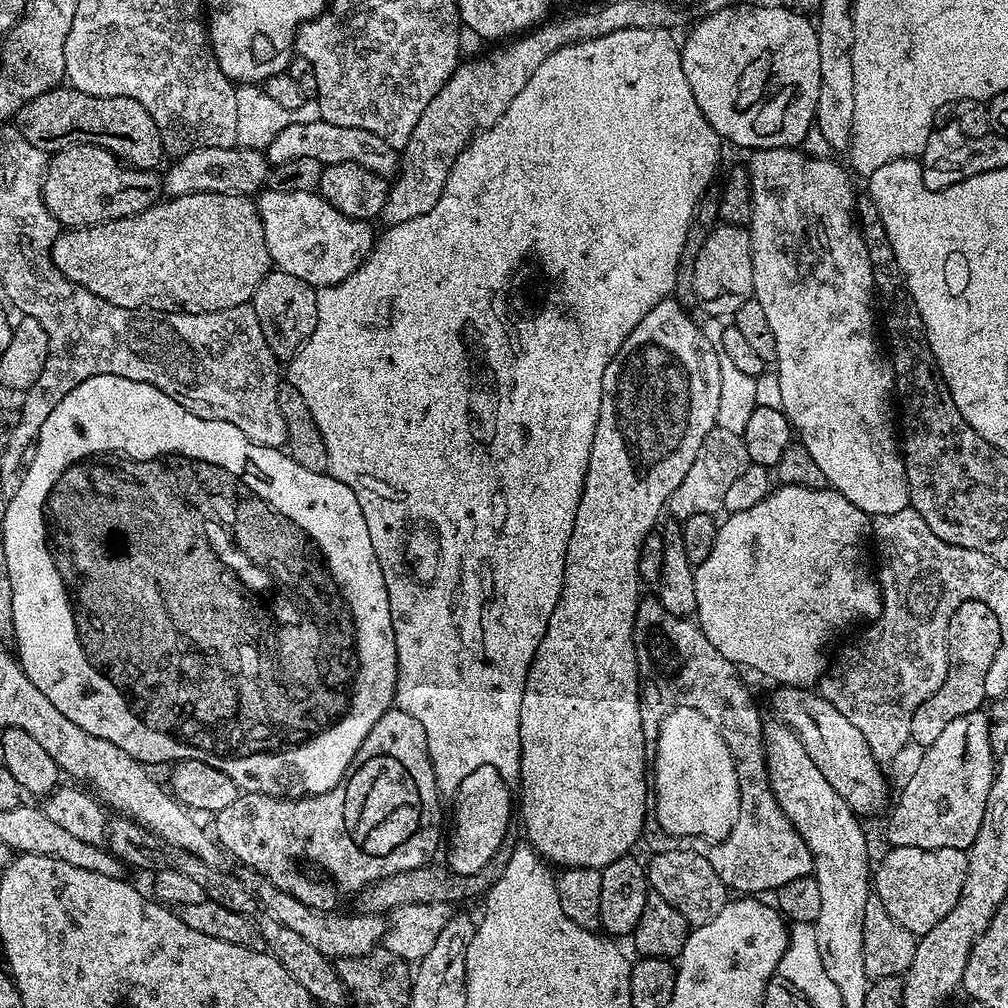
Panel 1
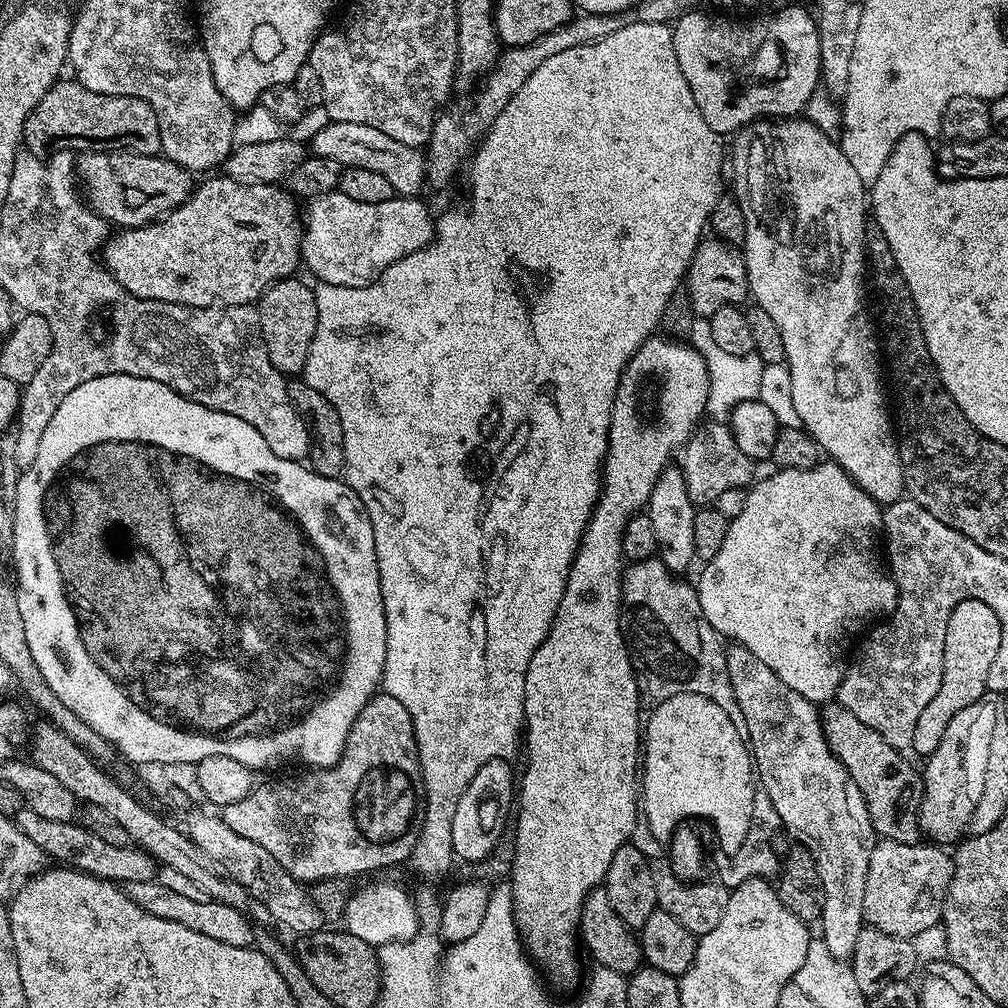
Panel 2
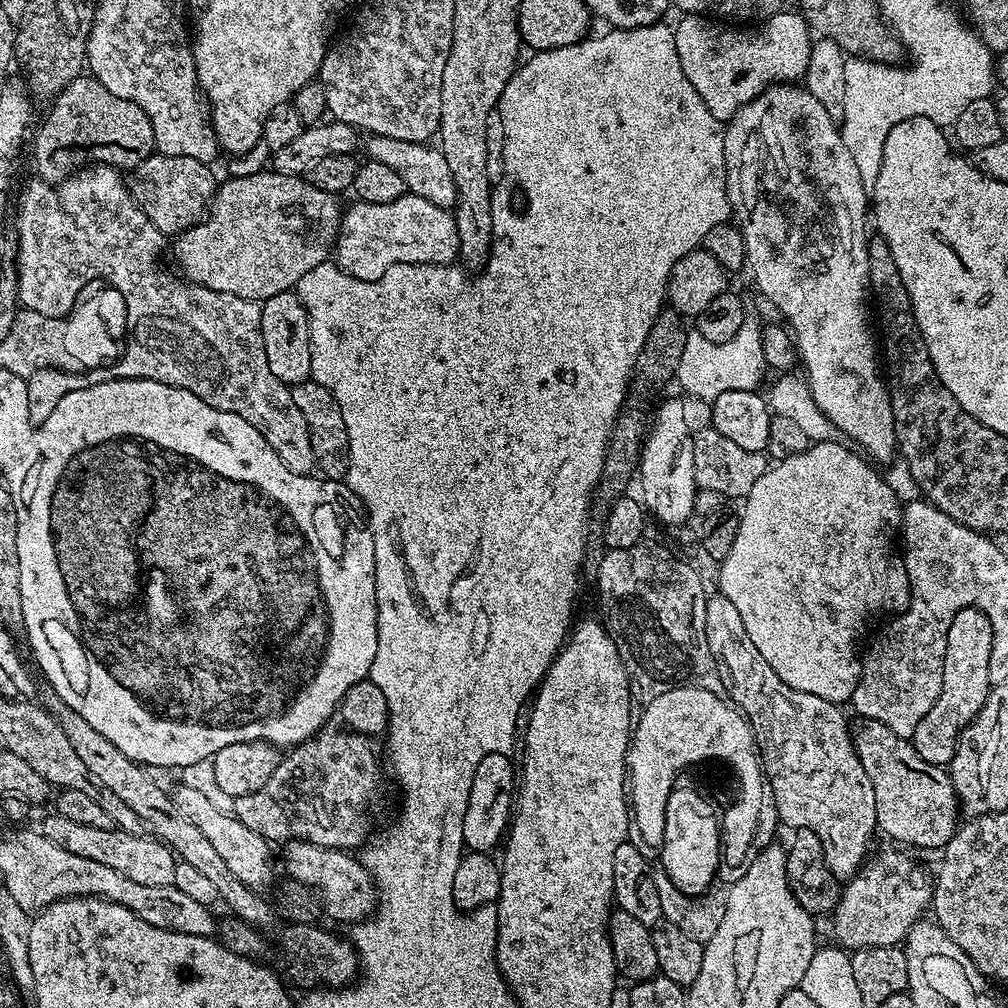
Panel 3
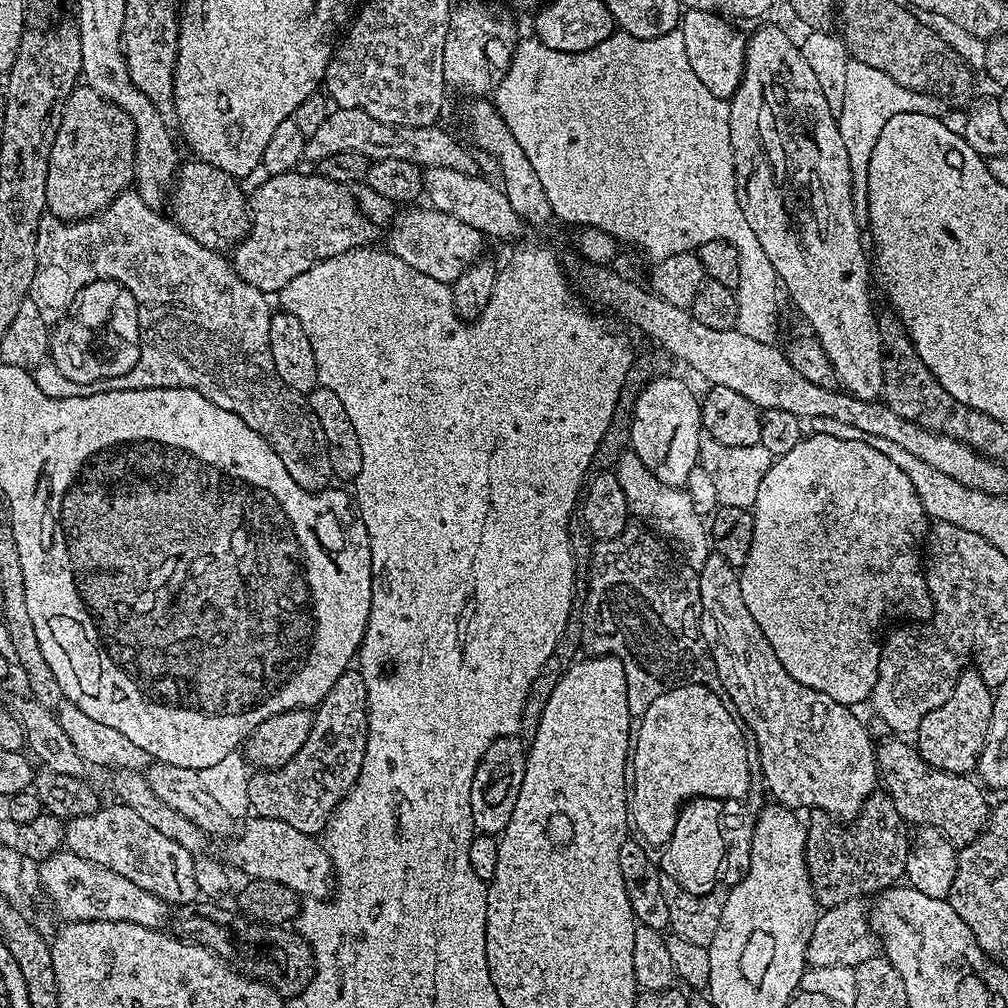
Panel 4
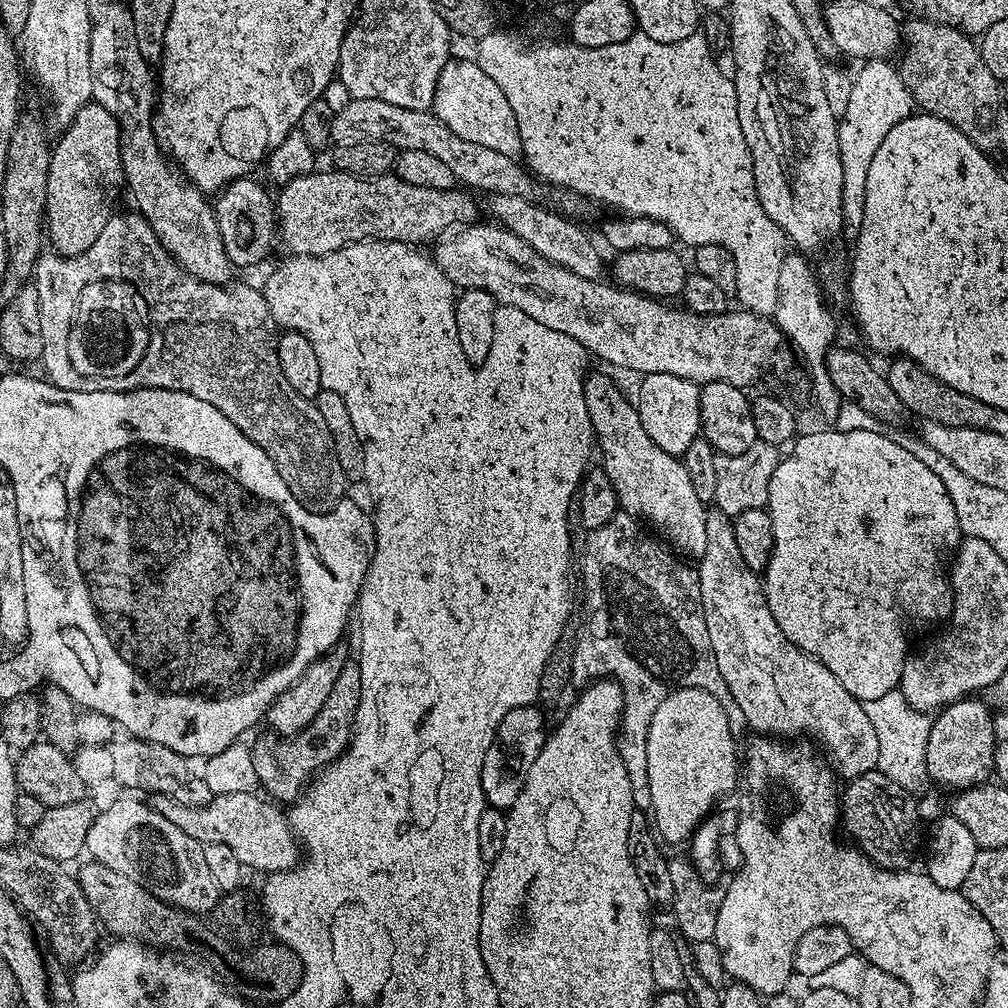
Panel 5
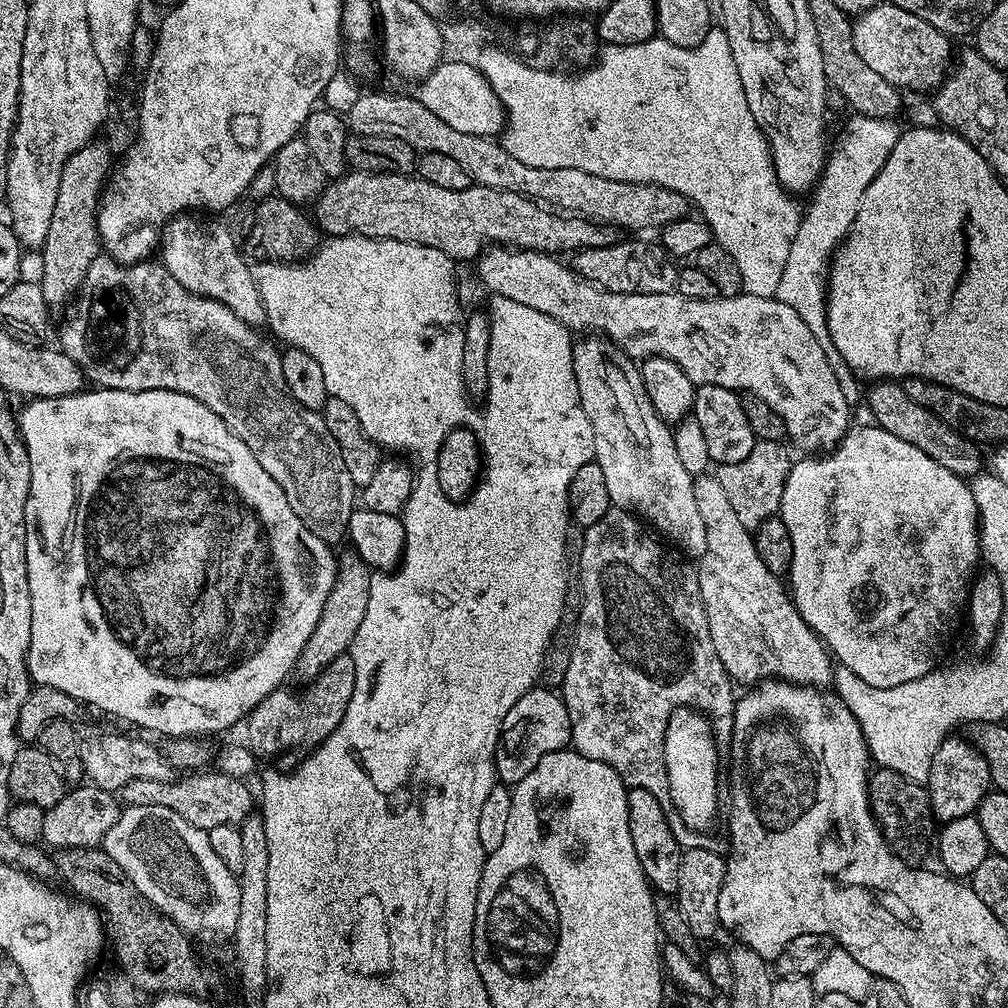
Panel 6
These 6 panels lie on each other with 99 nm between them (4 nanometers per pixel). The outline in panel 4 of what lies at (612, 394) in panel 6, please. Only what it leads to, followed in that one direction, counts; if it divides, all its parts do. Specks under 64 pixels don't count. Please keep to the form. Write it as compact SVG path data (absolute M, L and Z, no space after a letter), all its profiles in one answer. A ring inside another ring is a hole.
M631 450L620 457L614 471L618 482L622 482L622 490L626 493L629 513L635 519L637 516L641 520L637 521L645 529L659 534L665 541L673 540L684 551L683 559L689 568L698 570L706 566L706 558L710 555L710 528L705 517L695 512L688 491L683 487L671 488L666 482L658 482L658 478L654 478L654 474L646 470L644 463Z

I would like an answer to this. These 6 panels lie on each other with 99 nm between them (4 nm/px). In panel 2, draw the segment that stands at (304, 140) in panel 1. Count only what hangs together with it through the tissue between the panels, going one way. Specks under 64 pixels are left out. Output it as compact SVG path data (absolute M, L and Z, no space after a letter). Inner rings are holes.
M331 121L324 130L319 130L311 138L310 152L314 156L334 158L341 169L361 168L382 174L382 178L390 182L393 193L398 196L416 198L426 188L425 153L419 148L406 146L403 142L390 138L390 134L382 134L382 130L374 130L374 126L362 126L362 122Z

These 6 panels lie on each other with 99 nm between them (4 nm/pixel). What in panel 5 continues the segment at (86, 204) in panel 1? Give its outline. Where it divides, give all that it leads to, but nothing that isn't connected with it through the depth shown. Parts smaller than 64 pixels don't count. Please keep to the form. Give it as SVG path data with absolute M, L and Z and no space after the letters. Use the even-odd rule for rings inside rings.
M256 178L231 180L226 187L220 189L214 200L222 246L226 246L226 254L237 269L266 259L271 254L272 247L278 244L278 221L273 193L268 193L258 181L252 179Z

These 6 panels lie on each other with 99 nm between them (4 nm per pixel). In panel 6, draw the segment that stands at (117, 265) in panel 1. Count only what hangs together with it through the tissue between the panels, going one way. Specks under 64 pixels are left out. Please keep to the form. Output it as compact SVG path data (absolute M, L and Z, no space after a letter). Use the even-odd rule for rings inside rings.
M345 171L343 176L325 183L324 192L314 201L315 208L315 223L319 231L328 232L324 234L329 237L369 236L375 240L409 240L422 246L434 246L434 250L442 250L442 254L446 254L453 262L475 261L481 252L493 246L525 248L531 252L549 254L572 254L585 248L605 248L614 240L611 227L601 226L582 216L553 210L522 194L494 190L481 184L473 184L466 190L442 190L442 186L433 186L415 174L398 172Z

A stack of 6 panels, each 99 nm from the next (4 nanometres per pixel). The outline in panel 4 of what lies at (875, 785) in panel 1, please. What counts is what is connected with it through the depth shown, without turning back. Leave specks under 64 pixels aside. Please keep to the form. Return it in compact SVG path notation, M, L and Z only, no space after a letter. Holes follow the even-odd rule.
M888 739L892 740L884 740L881 744L879 741L875 745L876 771L883 791L894 802L903 820L912 826L936 827L956 846L978 838L988 825L990 815L990 803L984 797L985 789L971 775L959 776L930 766L909 741L908 744L904 741L907 739Z

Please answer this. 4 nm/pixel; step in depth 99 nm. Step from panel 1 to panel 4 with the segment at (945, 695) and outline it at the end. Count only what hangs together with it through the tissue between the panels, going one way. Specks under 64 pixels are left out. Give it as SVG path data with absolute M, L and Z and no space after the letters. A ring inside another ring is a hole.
M961 671L950 698L946 698L946 702L942 702L938 710L930 710L930 714L922 718L914 733L914 747L920 757L943 772L953 772L959 776L975 773L984 749L984 741L988 738L993 695L993 689L986 686L979 672Z

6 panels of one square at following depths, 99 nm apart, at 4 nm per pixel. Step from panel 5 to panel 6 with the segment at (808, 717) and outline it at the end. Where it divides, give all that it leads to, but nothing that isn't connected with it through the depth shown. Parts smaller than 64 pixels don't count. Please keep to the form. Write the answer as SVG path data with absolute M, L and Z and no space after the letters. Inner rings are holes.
M705 474L695 477L692 485L702 526L706 526L706 554L698 560L700 593L710 626L710 638L714 642L714 650L718 650L718 658L722 658L724 669L737 685L755 686L769 678L787 680L789 684L807 684L818 689L831 685L834 680L834 660L829 649L825 648L824 641L798 614L789 589L782 583L781 577L766 570L766 562L758 558L753 533L742 526L738 513L726 499L722 482L718 482L715 475Z

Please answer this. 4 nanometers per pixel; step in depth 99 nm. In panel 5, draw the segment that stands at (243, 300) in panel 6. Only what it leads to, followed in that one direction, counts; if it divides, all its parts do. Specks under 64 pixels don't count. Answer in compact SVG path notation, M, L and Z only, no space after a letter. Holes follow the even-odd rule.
M127 3L124 4L104 4L100 9L95 9L92 17L92 29L90 30L90 74L92 75L92 100L95 103L106 106L106 110L110 110L110 114L114 114L114 118L120 127L120 153L122 154L122 166L124 167L124 182L127 191L132 191L132 200L136 203L135 211L143 216L144 221L154 230L154 234L162 242L165 250L174 257L183 268L192 276L197 276L202 282L210 282L211 284L229 285L233 283L234 265L226 254L226 246L222 246L222 234L218 234L218 222L216 221L216 214L211 203L206 201L205 193L201 192L179 168L166 155L163 148L156 140L156 125L154 117L156 114L156 101L158 99L158 88L154 83L154 72L150 67L148 60L142 58L142 50L138 50L138 38L134 34L134 18L132 17L132 9Z

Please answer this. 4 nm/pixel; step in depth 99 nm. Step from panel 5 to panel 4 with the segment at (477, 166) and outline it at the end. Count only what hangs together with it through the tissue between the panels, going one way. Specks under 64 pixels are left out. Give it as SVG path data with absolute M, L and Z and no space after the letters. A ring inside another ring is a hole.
M336 108L329 111L326 122L306 137L304 142L304 160L318 162L330 154L357 152L368 157L369 161L386 158L402 158L402 162L414 162L421 170L425 168L445 168L475 173L476 160L447 132L436 124L430 126L394 126L378 122L357 108Z

